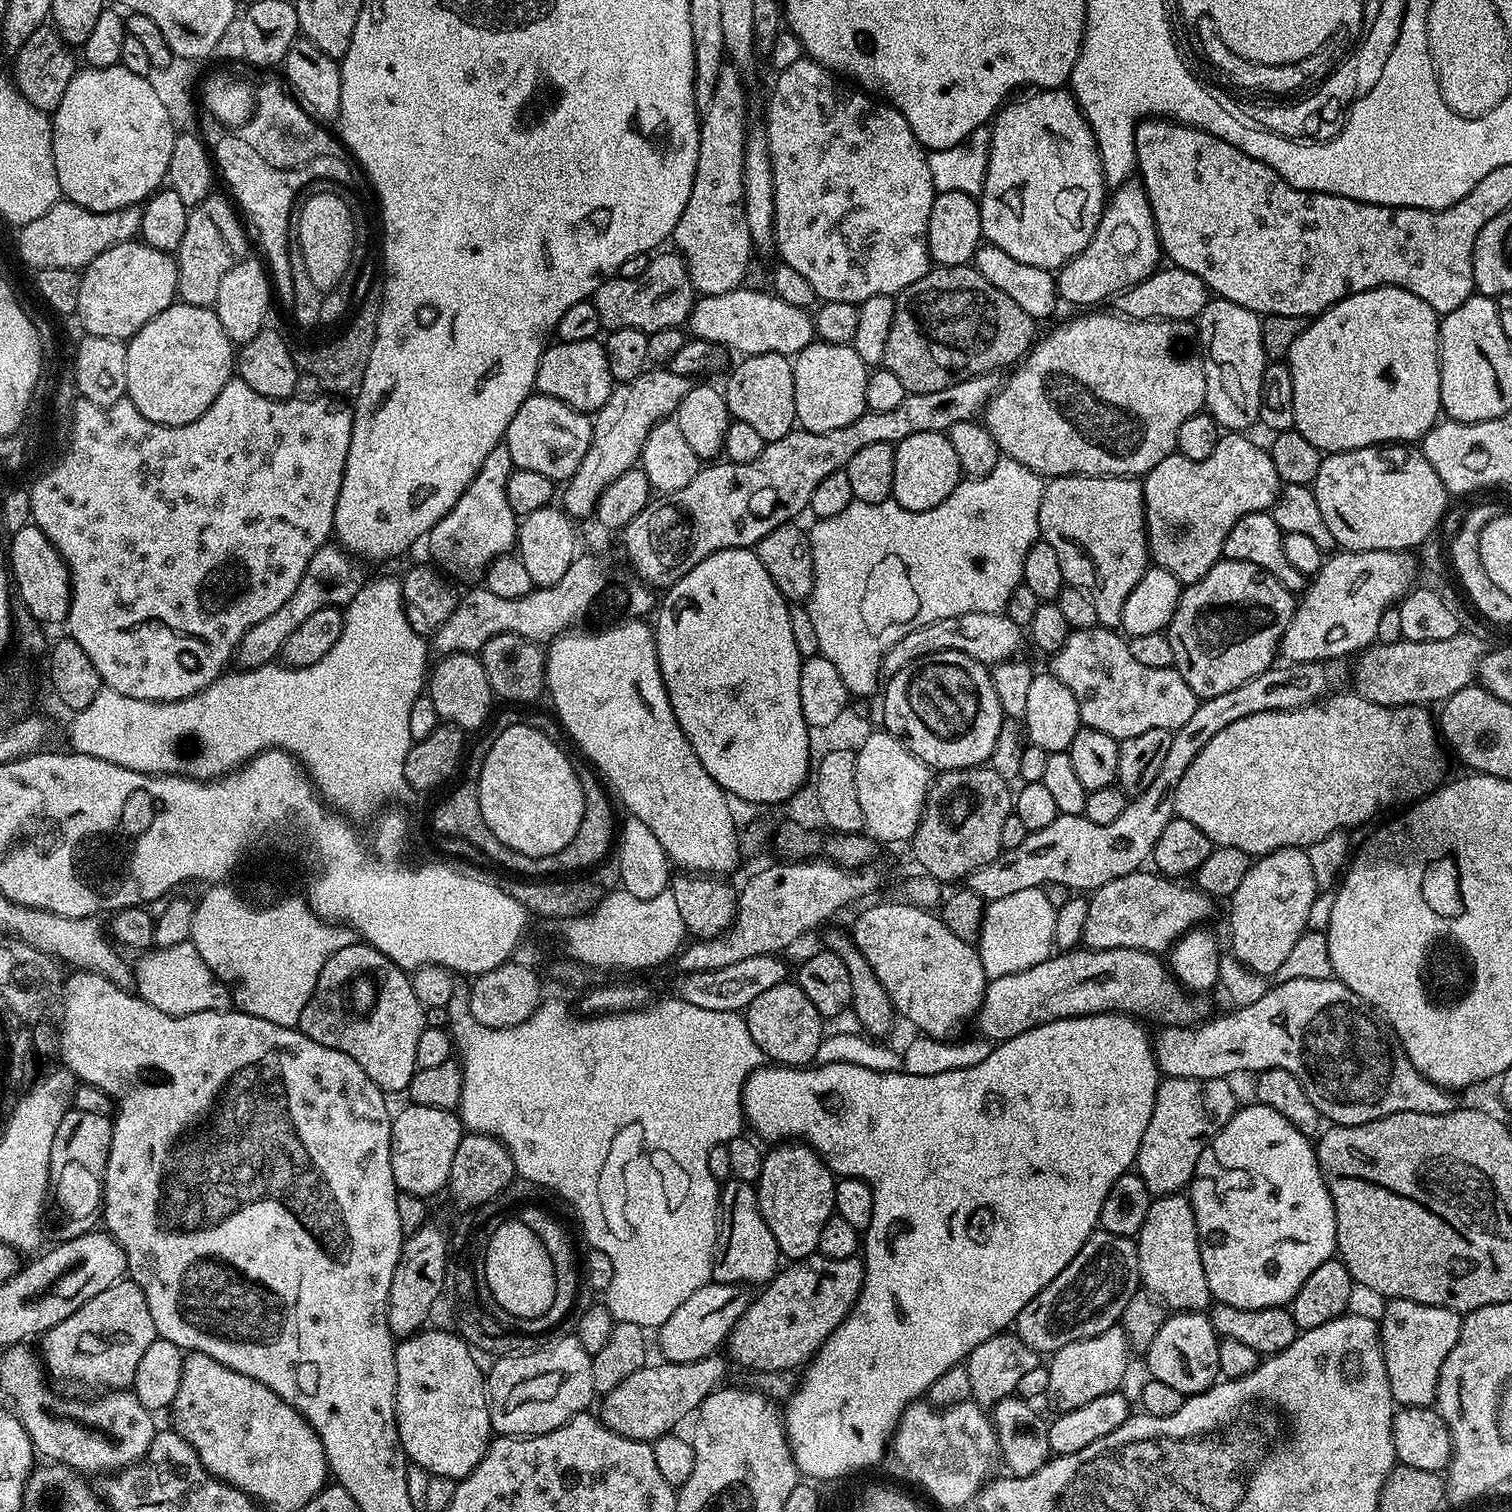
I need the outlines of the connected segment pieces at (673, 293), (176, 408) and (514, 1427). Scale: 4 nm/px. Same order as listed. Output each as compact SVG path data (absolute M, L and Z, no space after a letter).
M675 251L653 255L638 280L613 278L596 287L594 305L601 329L633 328L652 333L680 328L689 319L694 303L694 289L684 259Z
M174 302L162 310L162 314L150 318L150 322L133 334L127 345L127 399L155 424L169 424L173 428L194 422L211 406L214 398L218 398L222 386L226 386L234 376L234 345L226 330L222 330L222 322L218 322L212 308Z
M568 1334L553 1344L547 1344L534 1349L530 1354L514 1358L502 1356L491 1361L492 1369L486 1372L486 1391L493 1433L502 1436L545 1436L574 1418L574 1414L585 1411L592 1396L594 1400L592 1356L584 1349L582 1342L575 1335Z

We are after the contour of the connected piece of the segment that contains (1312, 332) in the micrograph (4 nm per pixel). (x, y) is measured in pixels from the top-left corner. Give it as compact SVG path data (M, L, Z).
M1371 288L1365 292L1354 292L1345 300L1339 300L1335 306L1320 313L1305 327L1298 338L1294 338L1294 346L1290 346L1286 363L1290 370L1290 378L1294 382L1294 422L1295 431L1306 438L1321 453L1349 452L1355 448L1371 448L1388 446L1393 442L1416 442L1425 432L1432 429L1441 415L1440 406L1440 321L1441 317L1429 304L1422 302L1405 288Z

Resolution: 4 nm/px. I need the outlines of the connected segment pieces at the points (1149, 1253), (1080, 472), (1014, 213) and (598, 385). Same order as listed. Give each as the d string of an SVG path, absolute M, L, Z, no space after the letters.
M1187 1195L1155 1197L1135 1242L1143 1287L1165 1309L1176 1312L1204 1312L1213 1303L1214 1297L1206 1282L1206 1270L1202 1266L1200 1235L1192 1201Z
M1088 310L1085 316L1076 316L1065 324L1060 324L1044 341L1033 343L1026 359L1011 373L1008 381L999 385L998 391L988 401L983 413L982 423L990 430L994 442L998 442L1001 453L1014 462L1022 462L1030 470L1034 470L1041 478L1053 476L1130 476L1143 478L1148 475L1162 458L1176 452L1178 430L1182 430L1182 422L1195 412L1205 407L1206 374L1204 362L1198 351L1198 336L1193 325L1187 320L1130 320L1115 311Z
M1049 88L1032 94L1029 100L1020 100L1017 104L1008 102L996 113L990 124L990 151L988 153L988 169L984 179L984 189L978 197L980 202L980 217L982 218L983 239L989 244L998 246L998 250L1006 250L1010 258L1018 262L1026 262L1026 266L1038 266L1049 270L1059 270L1074 259L1078 253L1087 246L1096 233L1096 227L1106 207L1106 185L1104 183L1104 167L1100 161L1100 151L1096 145L1096 139L1092 133L1092 127L1088 125L1088 119L1081 112L1079 104L1071 91L1064 88Z
M599 339L574 342L552 342L538 362L535 391L541 396L561 400L575 412L595 414L607 402L614 387L603 343Z

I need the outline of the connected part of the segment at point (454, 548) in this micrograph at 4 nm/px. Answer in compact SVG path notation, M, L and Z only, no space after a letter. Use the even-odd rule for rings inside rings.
M507 443L496 444L494 450L486 454L482 470L478 470L474 482L466 486L462 498L458 498L455 506L428 533L426 545L436 559L435 567L445 577L468 584L464 586L475 585L483 581L490 564L517 547L518 514L510 506L508 497L508 483L513 471Z

